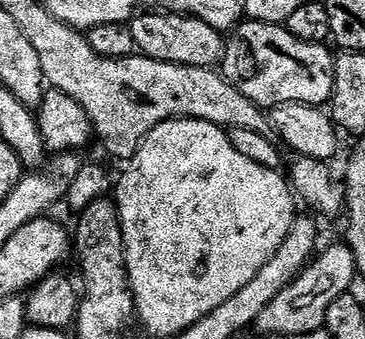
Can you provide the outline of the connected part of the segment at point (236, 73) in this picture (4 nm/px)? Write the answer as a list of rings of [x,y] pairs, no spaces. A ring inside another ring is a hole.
[[[252,19],[239,23],[229,36],[222,50],[220,71],[244,98],[263,110],[273,110],[278,104],[329,105],[335,53],[329,52],[326,44],[300,42],[281,24],[263,24]]]

